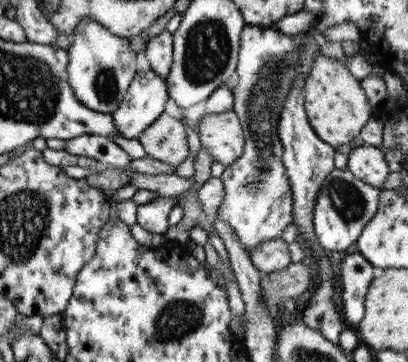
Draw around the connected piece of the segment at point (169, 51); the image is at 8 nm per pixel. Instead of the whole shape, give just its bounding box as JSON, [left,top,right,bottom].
[145,30,173,81]

